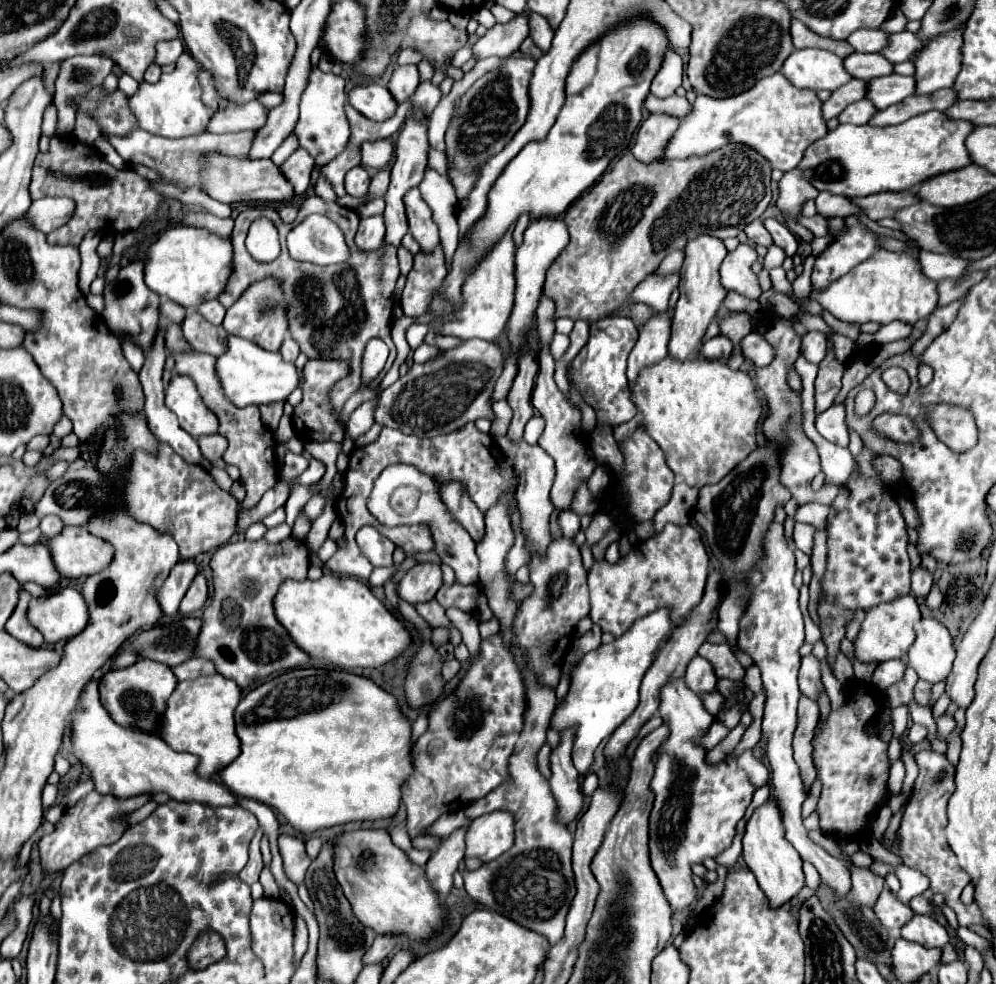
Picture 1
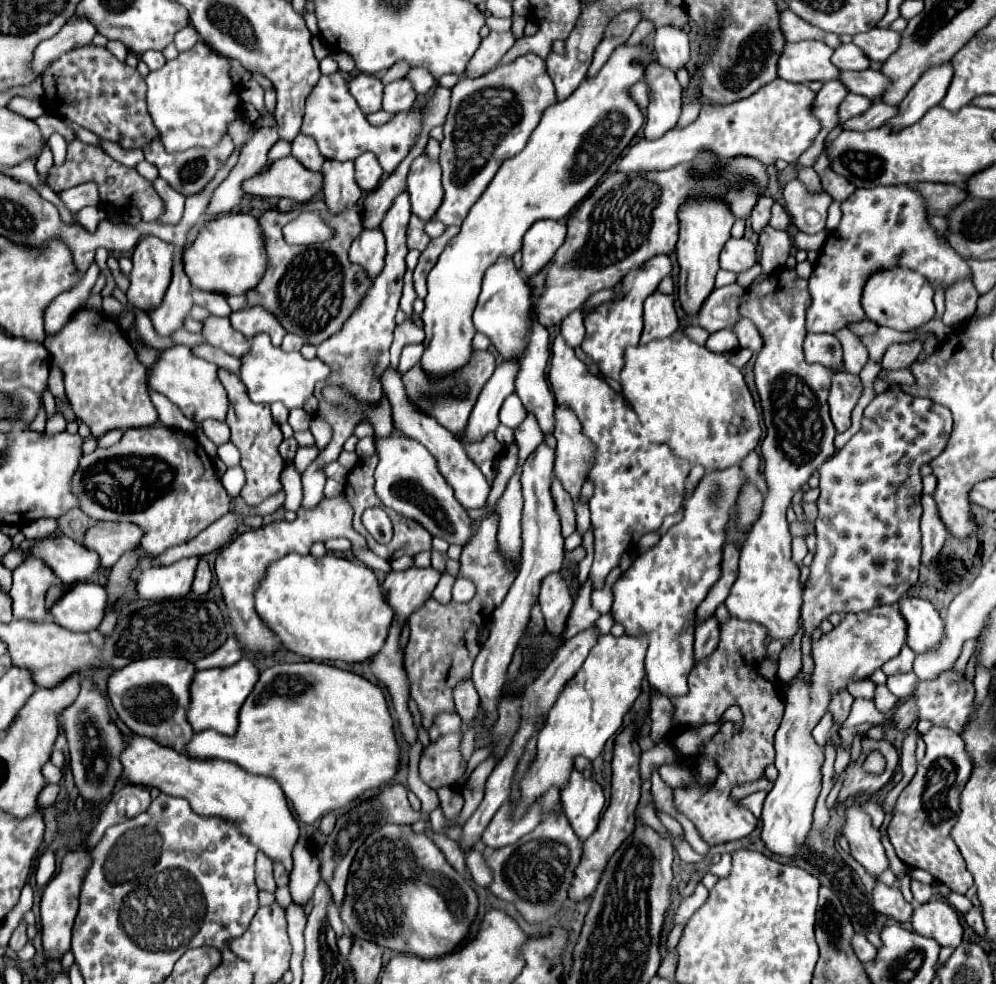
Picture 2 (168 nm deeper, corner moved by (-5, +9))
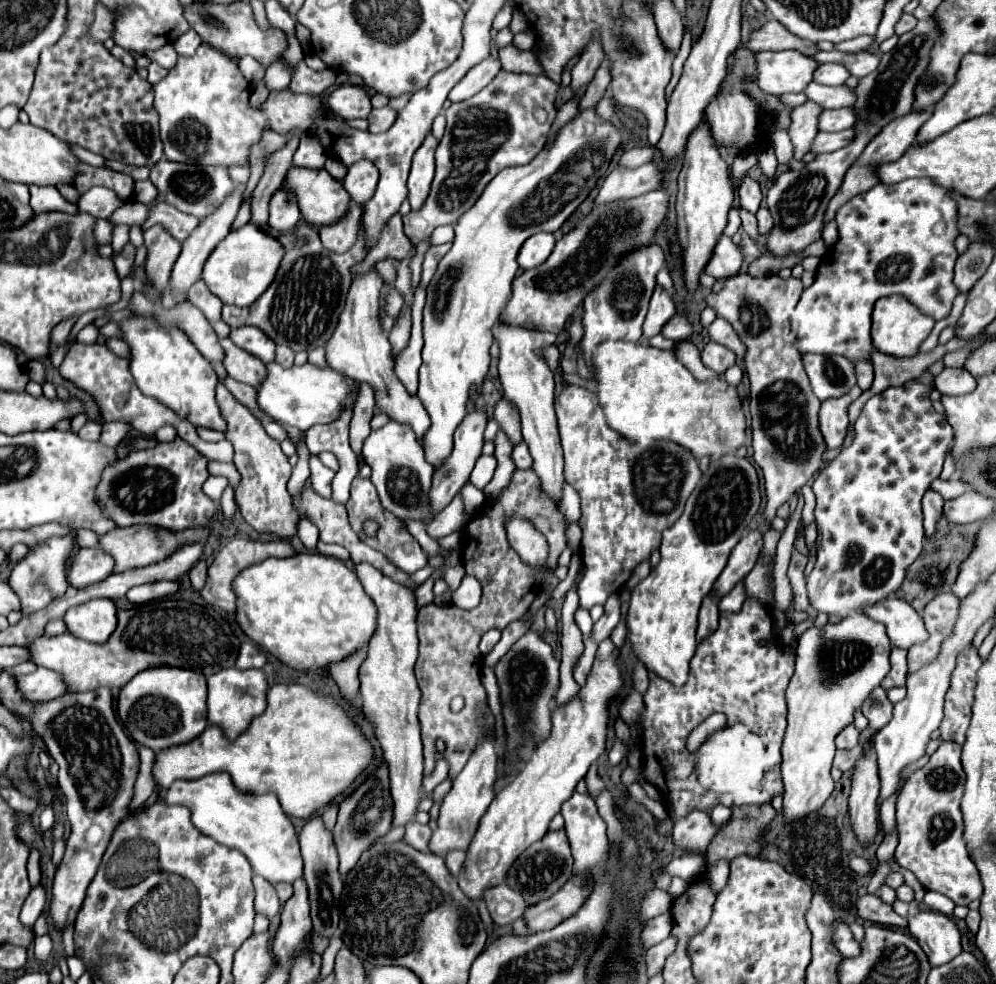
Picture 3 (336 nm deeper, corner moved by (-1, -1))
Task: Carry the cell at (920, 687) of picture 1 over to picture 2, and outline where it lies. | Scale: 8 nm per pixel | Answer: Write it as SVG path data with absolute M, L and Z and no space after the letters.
M953 670L941 672L935 680L922 682L917 688L919 718L959 732L971 712L973 696L973 684Z

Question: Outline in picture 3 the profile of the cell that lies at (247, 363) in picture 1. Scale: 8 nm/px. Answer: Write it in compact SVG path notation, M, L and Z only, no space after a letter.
M271 362L267 364L267 370L267 380L257 388L259 406L277 422L309 430L315 424L331 424L345 408L353 408L355 404L359 384L351 382L351 378L343 378L343 374L327 366L319 368L313 364L305 364L283 368L277 362Z

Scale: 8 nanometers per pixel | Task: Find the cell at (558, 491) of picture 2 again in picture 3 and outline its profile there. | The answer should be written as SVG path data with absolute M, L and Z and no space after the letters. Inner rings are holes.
M515 470L511 476L509 486L495 498L495 500L487 500L481 508L481 512L473 514L471 520L465 524L463 528L463 548L461 548L461 564L467 570L467 574L473 574L475 578L479 578L479 582L483 584L483 598L481 604L473 610L457 610L453 608L453 604L445 604L445 606L423 606L417 614L417 636L419 636L419 658L415 664L415 676L421 688L421 704L419 704L419 724L421 724L421 740L423 740L423 748L425 748L425 774L431 774L435 768L435 762L445 758L449 764L449 778L455 778L455 774L459 774L459 770L463 770L463 766L467 764L467 758L471 756L471 750L475 750L475 742L479 742L479 726L489 726L491 728L491 738L495 738L495 716L489 710L487 704L487 692L481 684L481 652L479 652L479 640L481 636L491 630L503 630L509 622L519 620L527 608L531 606L531 602L535 600L535 596L541 590L541 578L543 572L547 568L533 568L529 564L525 564L519 554L511 548L509 540L507 540L507 532L505 532L505 522L507 518L525 518L529 520L545 538L549 544L549 556L545 566L557 568L557 558L559 554L565 550L567 540L565 540L565 516L563 512L555 506L555 502L551 502L543 492L539 492L539 478L535 476L533 470ZM455 696L463 696L465 698L465 708L461 712L451 712L449 704ZM443 740L445 742L445 750L439 752L435 742Z

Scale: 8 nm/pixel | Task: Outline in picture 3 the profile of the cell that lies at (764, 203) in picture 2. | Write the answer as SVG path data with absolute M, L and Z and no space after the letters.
M745 176L743 178L743 184L739 186L739 198L741 198L741 206L755 214L759 210L761 198L763 198L761 196L761 190L759 190L759 184L753 178Z

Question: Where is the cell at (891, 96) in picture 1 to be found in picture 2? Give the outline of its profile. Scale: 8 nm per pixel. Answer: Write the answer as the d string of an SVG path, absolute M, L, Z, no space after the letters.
M861 70L861 72L843 72L839 80L849 88L849 92L867 96L871 100L877 100L885 94L885 90L891 86L891 78L885 76L881 70Z

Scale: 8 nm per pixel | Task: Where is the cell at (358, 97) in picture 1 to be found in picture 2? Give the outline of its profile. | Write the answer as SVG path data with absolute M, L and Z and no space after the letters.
M357 74L349 82L349 92L357 100L359 108L363 114L371 114L381 110L383 106L383 82L377 76L367 76L367 74Z

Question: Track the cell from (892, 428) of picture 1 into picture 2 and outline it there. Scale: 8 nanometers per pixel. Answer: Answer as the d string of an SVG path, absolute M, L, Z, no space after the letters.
M885 390L875 396L863 412L861 430L821 468L821 496L817 500L819 516L817 528L817 552L811 564L809 580L803 592L803 676L811 680L811 636L815 628L833 612L861 612L881 604L899 602L907 590L917 582L919 558L921 558L921 474L919 466L931 462L931 458L943 452L951 434L951 412L927 398L913 398L897 390Z

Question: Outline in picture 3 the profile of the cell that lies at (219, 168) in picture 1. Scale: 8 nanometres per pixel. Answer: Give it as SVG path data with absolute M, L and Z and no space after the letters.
M291 166L289 174L287 174L287 188L297 194L299 210L303 214L303 220L309 222L311 226L325 226L325 224L337 222L339 218L343 218L343 214L347 214L347 204L351 202L343 184L339 180L331 178L331 174L323 168L321 170L311 170L311 168Z

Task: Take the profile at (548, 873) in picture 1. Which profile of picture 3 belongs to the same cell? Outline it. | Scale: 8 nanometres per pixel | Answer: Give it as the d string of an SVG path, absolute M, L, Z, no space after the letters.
M557 830L557 832L549 832L545 838L541 838L539 842L535 842L533 846L529 846L519 860L515 862L515 866L509 870L507 876L507 884L513 890L519 890L525 900L529 904L535 904L539 900L545 900L549 896L553 896L571 876L573 876L573 858L571 858L571 850L569 850L569 840L565 830Z

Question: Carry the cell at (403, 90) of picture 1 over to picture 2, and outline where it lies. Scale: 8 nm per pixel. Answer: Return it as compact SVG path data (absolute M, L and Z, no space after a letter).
M399 78L399 80L385 86L383 110L387 110L387 112L405 112L413 106L415 98L417 98L417 92L413 90L413 84L409 82L409 78Z

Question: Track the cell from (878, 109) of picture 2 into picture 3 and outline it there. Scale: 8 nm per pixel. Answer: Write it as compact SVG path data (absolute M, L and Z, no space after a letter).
M851 128L845 130L845 132L837 132L837 134L823 134L823 132L819 132L819 134L815 136L815 142L813 142L813 146L811 146L811 152L813 152L813 154L833 152L833 150L837 150L837 148L847 146L847 144L853 140L853 136L855 136L855 132L853 132Z

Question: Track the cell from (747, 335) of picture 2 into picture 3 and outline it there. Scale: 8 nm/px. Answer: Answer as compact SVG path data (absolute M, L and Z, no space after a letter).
M715 318L715 320L711 322L711 326L707 328L707 334L709 334L709 338L711 338L713 342L723 344L725 348L733 350L733 352L737 354L737 358L743 358L743 354L745 354L745 346L743 346L741 340L737 338L735 330L733 330L723 318Z

